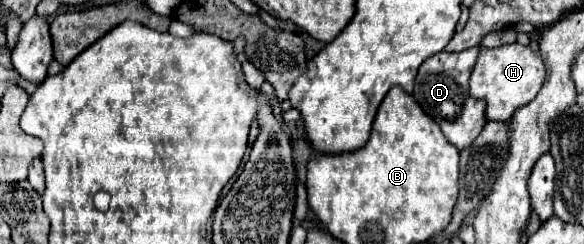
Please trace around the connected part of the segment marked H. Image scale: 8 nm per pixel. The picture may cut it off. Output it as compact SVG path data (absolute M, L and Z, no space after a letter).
M503 44L497 48L483 48L471 72L471 94L487 102L487 118L507 122L517 108L531 102L545 82L545 64L537 50L521 44Z

